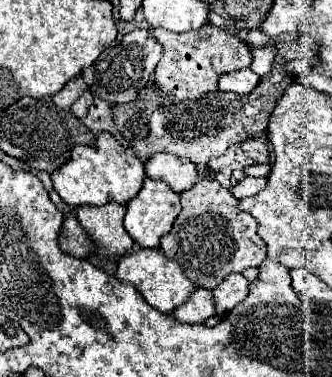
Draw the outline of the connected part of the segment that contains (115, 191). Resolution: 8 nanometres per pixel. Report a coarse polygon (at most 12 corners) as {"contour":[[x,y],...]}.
{"contour":[[110,133],[52,173],[66,205],[138,195],[144,163]]}

